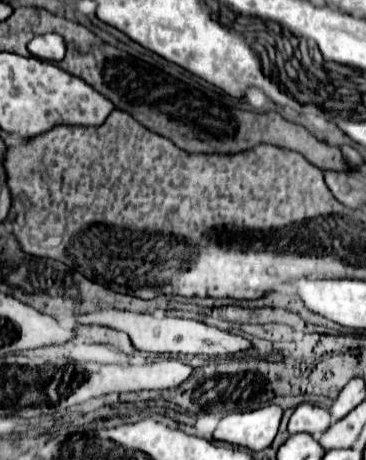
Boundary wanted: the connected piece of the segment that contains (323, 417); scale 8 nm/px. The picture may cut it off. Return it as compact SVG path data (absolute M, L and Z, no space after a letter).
M301 403L291 419L289 419L289 433L309 433L319 439L329 429L329 411L311 403Z

